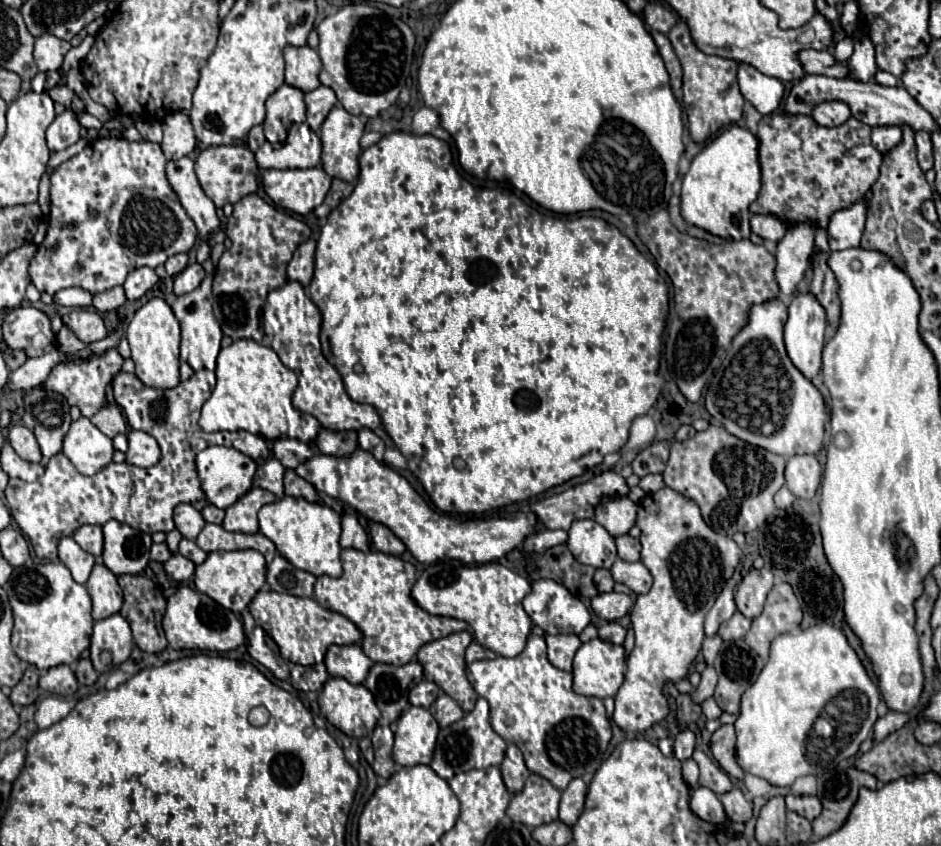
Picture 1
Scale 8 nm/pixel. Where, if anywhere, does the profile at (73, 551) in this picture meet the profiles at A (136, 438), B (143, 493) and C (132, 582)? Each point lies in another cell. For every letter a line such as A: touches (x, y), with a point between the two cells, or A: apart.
A: apart
B: touches (58, 544)
C: apart

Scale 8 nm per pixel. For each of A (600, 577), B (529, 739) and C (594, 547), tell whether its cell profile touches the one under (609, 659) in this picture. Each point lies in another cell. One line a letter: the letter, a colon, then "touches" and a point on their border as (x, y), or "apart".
A: apart
B: touches (582, 694)
C: apart

